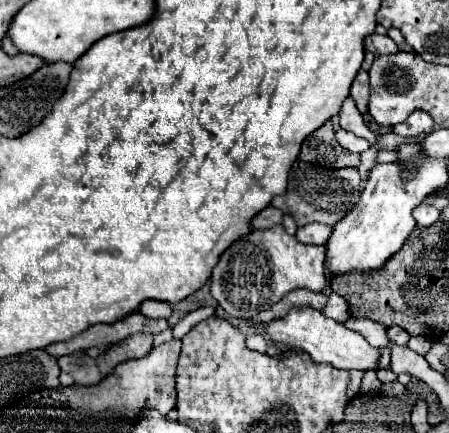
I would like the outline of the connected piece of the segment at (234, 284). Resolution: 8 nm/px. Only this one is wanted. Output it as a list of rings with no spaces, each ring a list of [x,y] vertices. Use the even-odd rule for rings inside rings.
[[[280,224],[268,230],[256,230],[242,236],[222,252],[210,276],[210,292],[228,316],[250,320],[272,308],[272,304],[296,288],[322,292],[326,288],[326,278],[322,272],[324,258],[324,246],[300,244],[294,236],[286,234]]]

